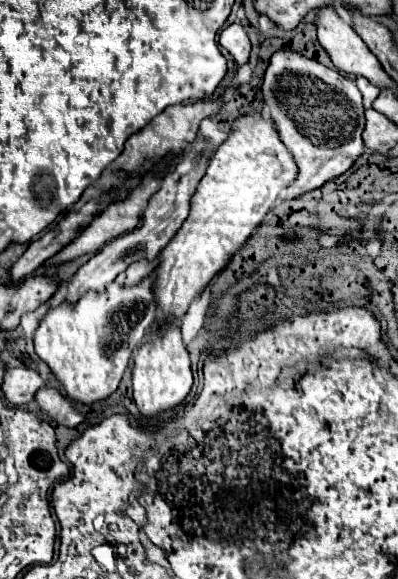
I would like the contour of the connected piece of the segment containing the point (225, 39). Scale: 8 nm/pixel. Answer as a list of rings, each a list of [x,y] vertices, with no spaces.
[[[230,23],[220,33],[220,45],[230,53],[230,57],[242,67],[248,61],[250,55],[250,39],[242,23]]]

